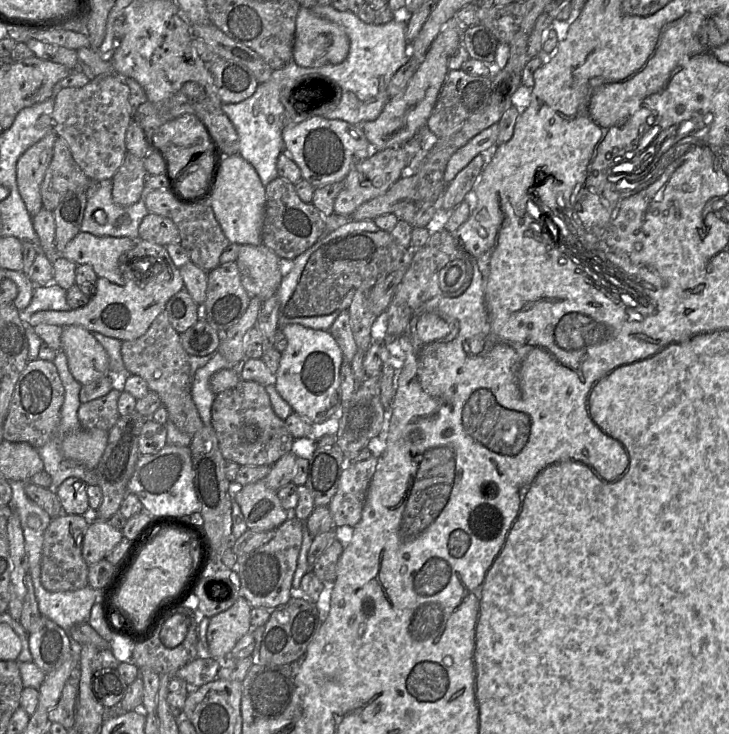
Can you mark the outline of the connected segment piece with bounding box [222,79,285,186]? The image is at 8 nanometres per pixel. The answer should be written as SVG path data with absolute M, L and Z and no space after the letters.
M275 82L258 83L255 92L247 99L233 104L223 104L222 110L234 125L239 138L239 154L256 170L261 183L266 186L278 177L277 160L284 151L282 118L284 105L280 93L284 86Z

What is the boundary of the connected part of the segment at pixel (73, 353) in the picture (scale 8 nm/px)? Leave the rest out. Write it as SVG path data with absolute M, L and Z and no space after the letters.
M63 326L61 345L72 375L82 385L111 375L108 354L88 329Z

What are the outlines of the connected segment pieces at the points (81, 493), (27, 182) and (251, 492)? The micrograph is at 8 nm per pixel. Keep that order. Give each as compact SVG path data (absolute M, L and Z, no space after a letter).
M79 478L66 479L56 490L63 513L67 515L91 515L87 496L87 484Z
M52 131L28 148L18 159L16 182L25 206L33 218L43 207L41 185L53 158L58 135Z
M263 480L238 486L233 500L239 505L248 530L275 530L289 517L276 494Z

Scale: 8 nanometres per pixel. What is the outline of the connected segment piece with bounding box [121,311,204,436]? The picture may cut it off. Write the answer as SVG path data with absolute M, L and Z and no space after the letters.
M165 311L151 323L148 330L135 340L123 341L121 354L126 370L141 376L150 391L156 392L168 412L168 421L181 432L193 436L204 425L192 399L192 377L189 354L181 344L180 333L172 326Z

